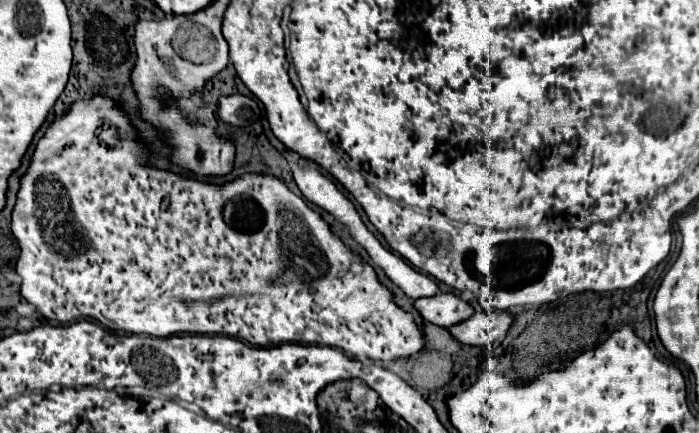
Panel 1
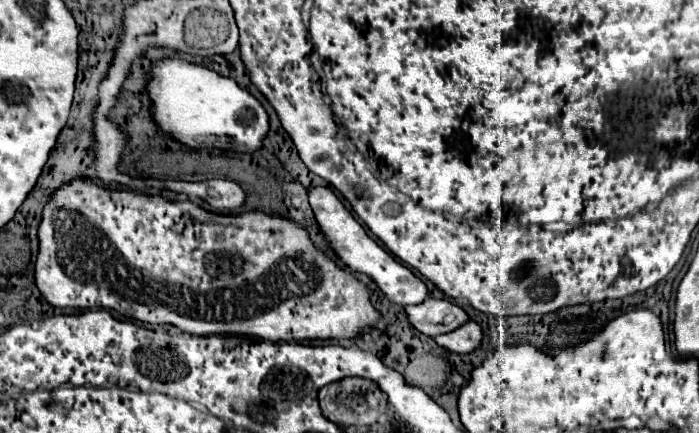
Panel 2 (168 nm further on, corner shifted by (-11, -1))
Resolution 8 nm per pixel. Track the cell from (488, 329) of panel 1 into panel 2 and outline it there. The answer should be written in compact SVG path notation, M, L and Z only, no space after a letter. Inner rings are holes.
M468 321L452 333L434 337L434 341L452 353L472 353L484 341L484 329L478 323Z

